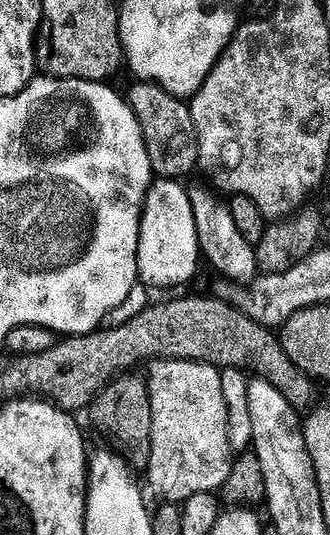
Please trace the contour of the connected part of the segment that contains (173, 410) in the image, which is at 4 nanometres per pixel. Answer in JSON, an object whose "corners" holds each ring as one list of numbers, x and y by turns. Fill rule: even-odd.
{"corners":[[156,361,153,369,155,386,149,389,152,411,149,446,151,466,147,469,152,491,163,501,182,503,193,495,222,490,230,479,233,454,229,443,229,423,225,395,221,391,220,370,214,365,202,365,199,361]]}

